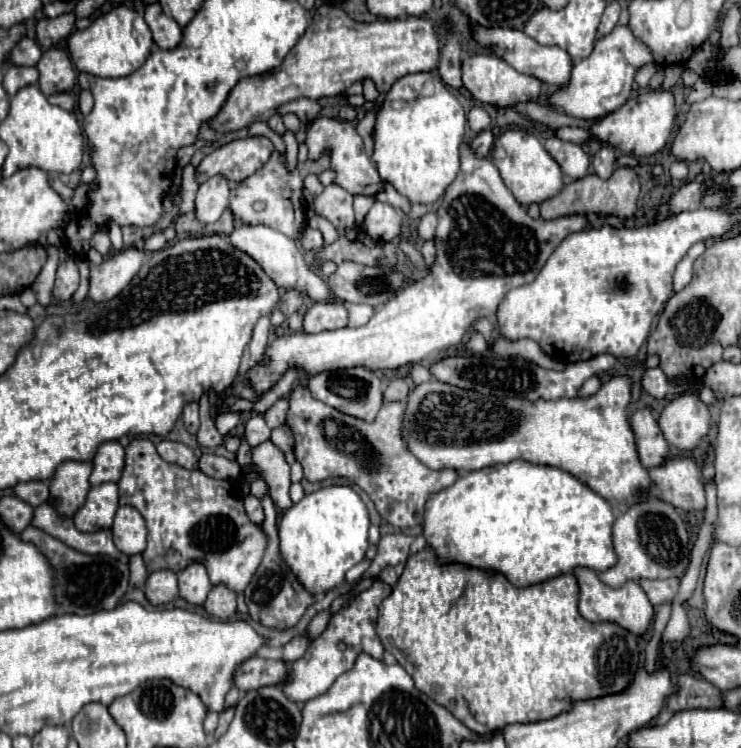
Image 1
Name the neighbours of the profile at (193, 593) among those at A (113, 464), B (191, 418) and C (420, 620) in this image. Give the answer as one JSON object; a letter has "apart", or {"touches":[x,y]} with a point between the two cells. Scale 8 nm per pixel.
{"A":"apart","B":"apart","C":"apart"}

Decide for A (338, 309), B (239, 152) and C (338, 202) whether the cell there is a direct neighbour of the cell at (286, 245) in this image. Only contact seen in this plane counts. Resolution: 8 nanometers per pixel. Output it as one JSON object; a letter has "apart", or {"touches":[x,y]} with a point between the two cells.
{"A":{"touches":[323,302]},"B":"apart","C":"apart"}

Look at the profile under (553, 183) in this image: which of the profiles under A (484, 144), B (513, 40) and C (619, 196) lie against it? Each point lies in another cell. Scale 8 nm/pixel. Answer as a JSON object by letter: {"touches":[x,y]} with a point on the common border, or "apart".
{"A":{"touches":[492,147]},"B":"apart","C":{"touches":[551,197]}}

